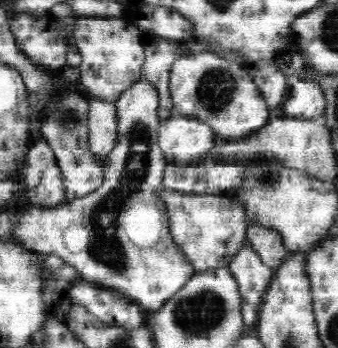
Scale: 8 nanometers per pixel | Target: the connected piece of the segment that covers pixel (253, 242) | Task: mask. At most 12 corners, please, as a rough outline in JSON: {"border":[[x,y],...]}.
{"border":[[258,223],[248,244],[277,270],[289,255],[280,233]]}

